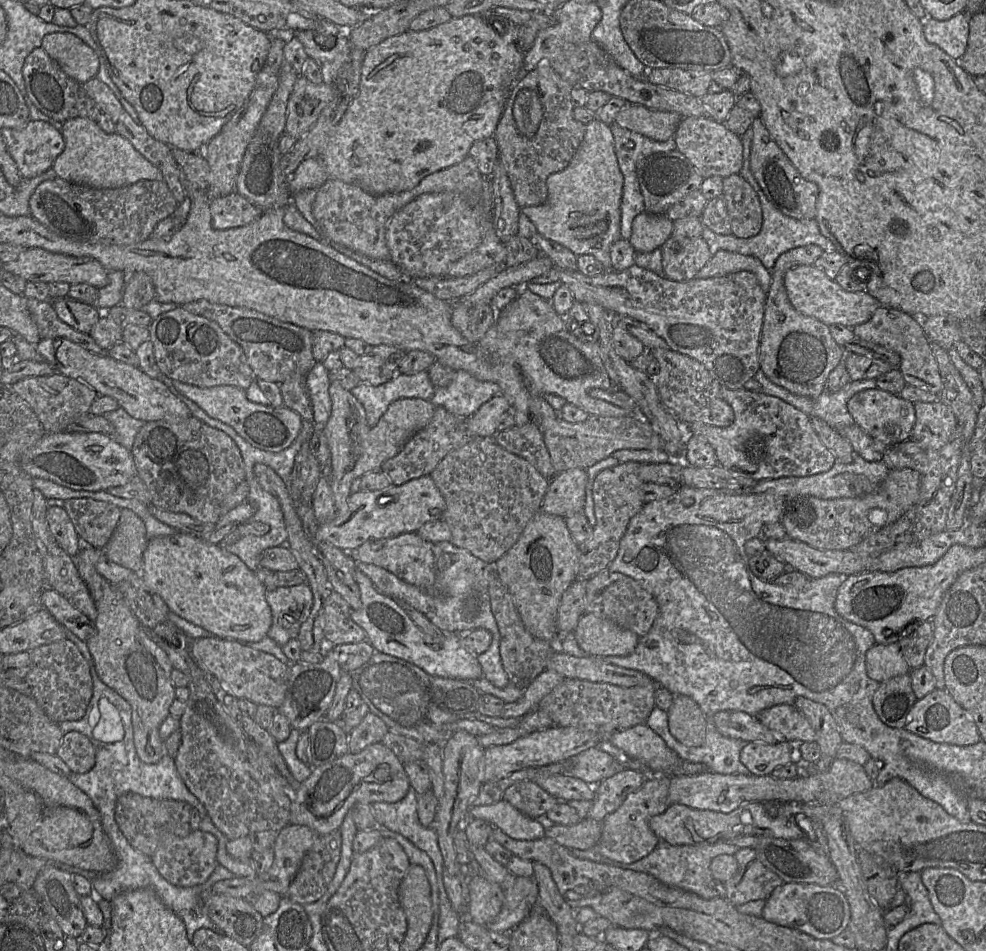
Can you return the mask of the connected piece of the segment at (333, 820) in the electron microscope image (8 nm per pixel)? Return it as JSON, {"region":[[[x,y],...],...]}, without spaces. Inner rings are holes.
{"region":[[[381,743],[369,745],[359,753],[345,755],[314,767],[310,776],[292,795],[290,824],[306,826],[318,836],[330,834],[342,825],[345,816],[357,803],[394,803],[410,789],[404,764],[391,749]]]}

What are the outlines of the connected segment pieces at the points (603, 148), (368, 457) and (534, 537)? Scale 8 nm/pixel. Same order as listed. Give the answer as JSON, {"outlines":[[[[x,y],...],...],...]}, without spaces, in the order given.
{"outlines":[[[[595,118],[586,124],[584,138],[569,165],[548,176],[546,201],[538,206],[523,207],[521,212],[543,237],[561,244],[577,256],[592,255],[603,264],[606,271],[613,271],[610,247],[621,239],[623,181],[610,127]]],[[[330,382],[329,394],[332,410],[322,431],[330,450],[329,483],[333,492],[335,510],[341,515],[348,510],[350,486],[353,480],[366,473],[379,471],[381,465],[396,456],[407,441],[423,429],[431,420],[435,406],[430,400],[403,398],[392,402],[378,423],[371,427],[367,423],[362,404],[338,382]]],[[[538,510],[517,542],[495,562],[497,575],[512,596],[523,624],[539,639],[553,642],[559,635],[558,608],[563,594],[576,579],[579,551],[565,518]]]]}

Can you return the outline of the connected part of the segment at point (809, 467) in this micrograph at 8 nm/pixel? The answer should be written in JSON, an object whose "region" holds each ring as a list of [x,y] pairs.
{"region":[[[722,388],[721,397],[734,412],[734,421],[730,426],[716,427],[694,422],[686,424],[685,429],[688,435],[702,436],[707,440],[723,468],[762,481],[827,472],[837,462],[819,439],[810,417],[790,404],[763,392],[744,388]]]}

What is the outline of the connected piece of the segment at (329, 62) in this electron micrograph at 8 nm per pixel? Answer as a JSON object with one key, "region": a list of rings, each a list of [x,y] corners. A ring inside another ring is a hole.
{"region":[[[319,19],[319,25],[315,31],[299,30],[294,34],[302,43],[308,57],[312,58],[321,68],[324,82],[333,85],[337,76],[350,60],[352,46],[347,30],[327,19]],[[316,35],[333,35],[337,39],[336,45],[330,50],[325,50],[317,44]]]}

